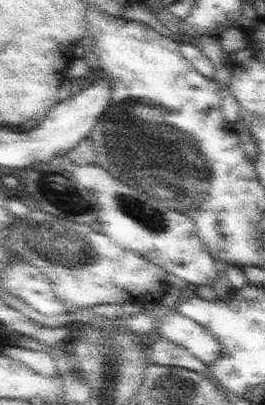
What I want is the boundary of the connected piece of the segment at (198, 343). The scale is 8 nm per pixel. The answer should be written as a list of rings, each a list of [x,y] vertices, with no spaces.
[[[180,312],[161,319],[153,334],[186,347],[209,366],[214,365],[222,352],[221,342],[217,336]]]

